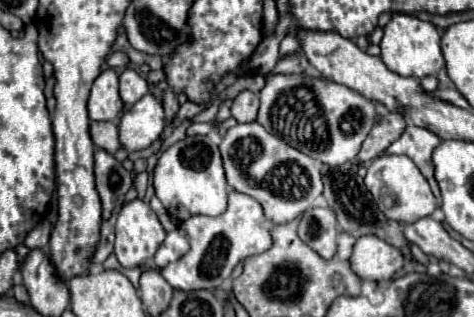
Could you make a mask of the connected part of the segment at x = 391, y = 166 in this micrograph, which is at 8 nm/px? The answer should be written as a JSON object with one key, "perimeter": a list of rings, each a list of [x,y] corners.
{"perimeter":[[[382,155],[372,161],[364,177],[368,191],[374,197],[378,209],[392,221],[416,223],[422,217],[430,217],[438,207],[438,199],[432,195],[428,181],[422,177],[418,167],[406,155]]]}

